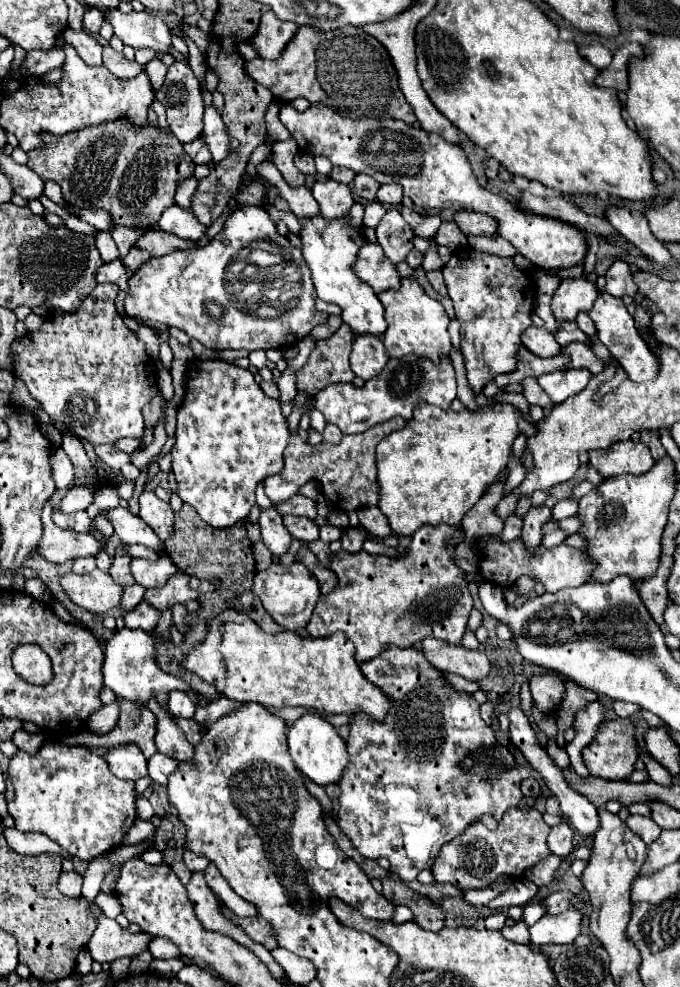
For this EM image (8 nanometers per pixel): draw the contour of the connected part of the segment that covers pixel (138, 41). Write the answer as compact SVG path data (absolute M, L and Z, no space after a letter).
M120 10L108 14L114 34L132 48L150 48L156 54L168 54L172 48L172 32L168 24L154 12L142 10L140 14L122 14Z

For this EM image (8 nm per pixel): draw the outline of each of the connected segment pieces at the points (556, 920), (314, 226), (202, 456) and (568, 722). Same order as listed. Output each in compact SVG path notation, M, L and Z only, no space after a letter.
M572 906L562 914L544 914L534 926L530 926L530 944L534 952L540 952L548 944L572 944L580 934L580 912Z
M316 216L310 220L302 220L300 238L304 260L312 272L316 296L324 302L340 306L342 322L350 326L350 332L354 336L372 334L382 338L386 332L382 302L378 300L376 292L352 272L352 262L356 260L360 246L366 242L362 228L348 226L348 216L340 220L324 220L322 216Z
M196 360L190 368L186 394L178 408L176 444L172 448L172 472L178 484L178 496L212 528L228 528L240 520L246 520L248 512L256 504L256 486L266 476L282 470L282 454L288 444L288 436L288 420L280 410L280 402L268 398L248 370L224 360Z
M570 680L564 682L564 694L562 694L562 704L556 712L556 724L558 726L558 734L556 743L561 748L565 748L566 741L564 734L572 724L574 718L580 710L584 710L590 702L596 700L596 694L590 692L588 688L580 688L578 684L572 684Z

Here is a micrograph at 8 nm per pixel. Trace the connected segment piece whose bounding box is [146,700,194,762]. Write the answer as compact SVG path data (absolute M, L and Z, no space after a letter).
M148 700L146 708L150 712L154 712L156 716L156 744L158 744L158 752L176 758L176 760L186 760L194 756L194 748L192 744L184 738L184 732L180 730L180 726L176 724L176 720L172 718L172 714L166 708L160 708L160 704L156 704L156 700Z

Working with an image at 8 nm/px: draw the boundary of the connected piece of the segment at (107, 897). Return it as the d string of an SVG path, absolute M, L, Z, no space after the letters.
M100 892L94 902L100 906L100 910L102 910L108 918L116 918L116 916L122 912L122 904L120 904L120 900L116 898L116 894L104 894L104 892Z

